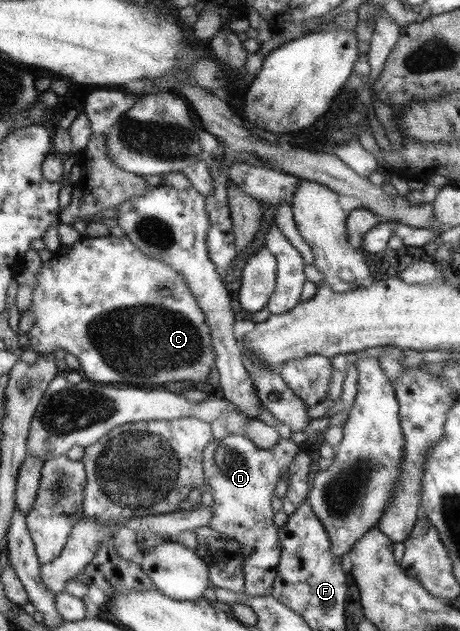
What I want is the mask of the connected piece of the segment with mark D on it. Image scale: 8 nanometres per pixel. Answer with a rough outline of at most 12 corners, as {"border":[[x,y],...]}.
{"border":[[229,433],[203,451],[214,516],[240,543],[244,593],[272,592],[272,498],[303,447]]}

